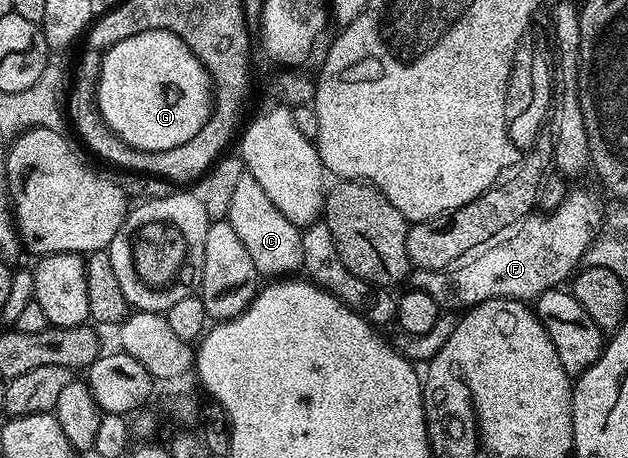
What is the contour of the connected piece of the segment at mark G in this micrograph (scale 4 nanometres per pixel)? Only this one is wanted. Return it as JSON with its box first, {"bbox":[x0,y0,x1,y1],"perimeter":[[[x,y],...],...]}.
{"bbox":[95,29,211,151],"perimeter":[[[164,29],[143,31],[110,45],[102,57],[95,101],[104,124],[129,147],[167,151],[189,142],[210,119],[211,76],[177,35]]]}

